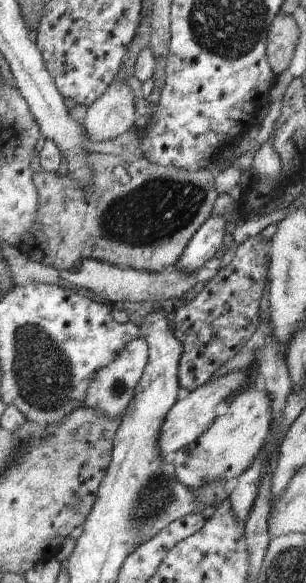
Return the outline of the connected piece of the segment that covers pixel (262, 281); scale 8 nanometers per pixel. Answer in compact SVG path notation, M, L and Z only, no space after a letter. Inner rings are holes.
M260 234L247 238L242 244L236 246L232 261L215 273L215 276L206 283L204 290L195 299L176 309L173 333L183 345L178 366L179 387L184 387L186 391L191 392L204 385L228 359L232 359L234 355L246 350L250 337L258 333L257 327L260 323L261 313L260 299L264 295L268 281L269 245L270 241L261 239Z

